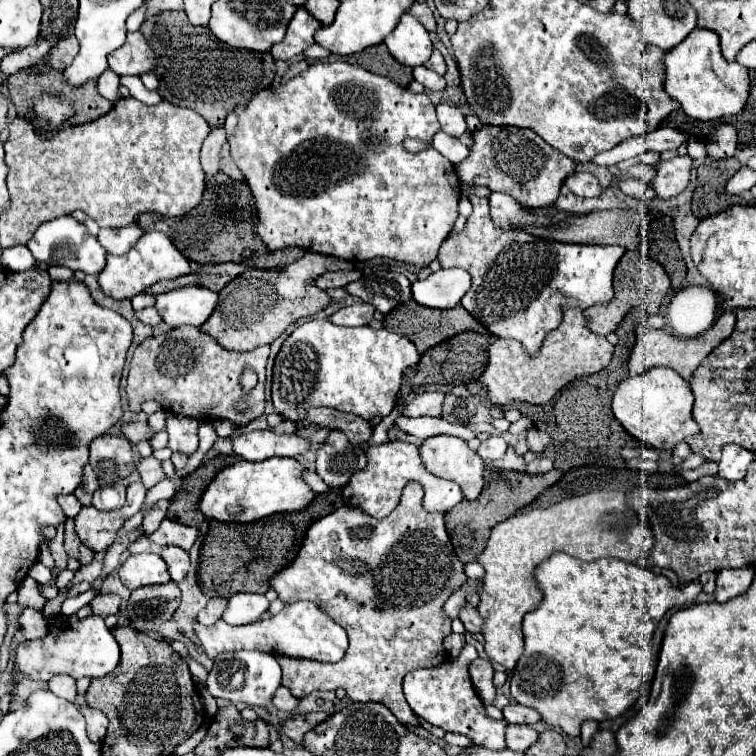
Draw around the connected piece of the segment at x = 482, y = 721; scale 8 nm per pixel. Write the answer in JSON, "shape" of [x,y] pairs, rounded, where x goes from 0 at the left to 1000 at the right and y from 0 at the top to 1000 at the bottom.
{"shape":[[[616,852],[606,870],[595,870],[587,876],[587,881],[571,884],[571,886],[548,886],[540,889],[534,897],[534,921],[542,931],[545,942],[556,947],[558,952],[569,955],[571,960],[582,960],[590,968],[606,968],[619,976],[624,976],[627,984],[648,989],[648,992],[667,992],[669,989],[669,955],[648,952],[640,944],[640,931],[632,923],[622,894],[619,894],[619,878],[632,870],[632,862],[624,852]]]}

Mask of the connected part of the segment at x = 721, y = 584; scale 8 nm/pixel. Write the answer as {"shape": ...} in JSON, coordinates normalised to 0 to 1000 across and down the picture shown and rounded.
{"shape":[[[984,749],[979,754],[952,754],[947,762],[947,794],[960,796],[989,780],[997,765],[997,749]]]}

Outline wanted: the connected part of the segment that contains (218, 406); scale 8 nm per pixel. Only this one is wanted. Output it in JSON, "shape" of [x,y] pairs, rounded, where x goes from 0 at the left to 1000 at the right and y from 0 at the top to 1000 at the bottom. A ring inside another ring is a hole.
{"shape":[[[238,431],[230,434],[220,442],[212,444],[198,444],[188,455],[180,458],[177,471],[172,476],[172,489],[169,489],[169,508],[167,508],[167,521],[172,529],[175,542],[185,542],[185,534],[193,529],[206,529],[220,545],[238,548],[246,553],[259,553],[267,558],[283,558],[283,556],[304,556],[307,561],[325,563],[336,553],[341,553],[349,545],[349,487],[352,476],[357,468],[357,458],[341,458],[331,466],[307,466],[294,460],[280,444],[265,439],[259,431]],[[323,489],[333,489],[341,495],[341,508],[331,516],[328,521],[328,534],[331,540],[325,548],[312,548],[310,545],[310,532],[320,524],[320,508],[317,500]]]}

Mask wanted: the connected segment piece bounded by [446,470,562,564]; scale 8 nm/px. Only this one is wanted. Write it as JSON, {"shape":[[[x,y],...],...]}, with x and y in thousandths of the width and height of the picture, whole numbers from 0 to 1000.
{"shape":[[[646,622],[643,627],[643,640],[640,648],[635,653],[635,659],[619,664],[608,664],[608,669],[598,672],[590,680],[590,696],[593,696],[593,706],[598,712],[601,728],[606,733],[606,738],[616,746],[630,741],[646,717],[648,701],[672,688],[675,683],[683,680],[683,675],[698,669],[701,664],[706,664],[722,646],[728,646],[730,640],[735,640],[743,632],[741,622],[728,622],[725,627],[712,627],[712,630],[701,630],[701,627],[688,627],[688,624],[659,624],[659,622]]]}

